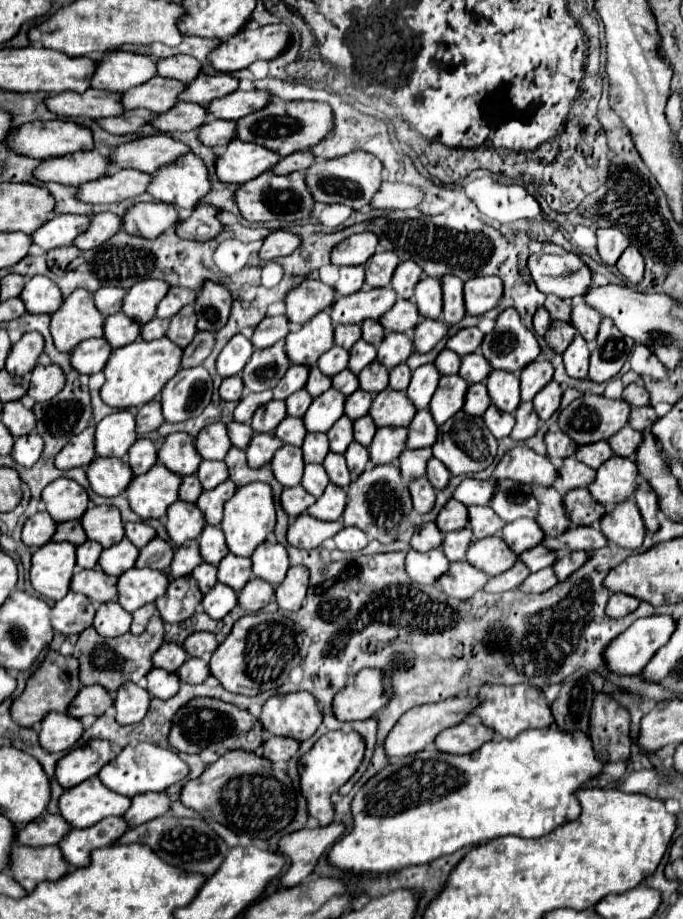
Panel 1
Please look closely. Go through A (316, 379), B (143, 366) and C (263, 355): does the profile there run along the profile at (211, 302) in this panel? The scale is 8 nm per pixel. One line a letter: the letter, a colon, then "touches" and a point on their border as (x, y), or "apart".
A: apart
B: apart
C: apart

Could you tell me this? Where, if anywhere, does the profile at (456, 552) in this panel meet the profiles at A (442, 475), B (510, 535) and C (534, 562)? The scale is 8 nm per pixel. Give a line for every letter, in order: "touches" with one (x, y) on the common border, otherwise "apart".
A: apart
B: apart
C: apart

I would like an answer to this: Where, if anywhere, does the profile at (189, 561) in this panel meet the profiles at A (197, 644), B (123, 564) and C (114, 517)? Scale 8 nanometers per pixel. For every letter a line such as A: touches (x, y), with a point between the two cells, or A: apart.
A: apart
B: apart
C: apart

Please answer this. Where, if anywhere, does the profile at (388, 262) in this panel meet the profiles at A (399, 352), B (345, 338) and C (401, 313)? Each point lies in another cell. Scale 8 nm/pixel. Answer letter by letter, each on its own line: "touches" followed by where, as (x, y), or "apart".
A: apart
B: apart
C: apart

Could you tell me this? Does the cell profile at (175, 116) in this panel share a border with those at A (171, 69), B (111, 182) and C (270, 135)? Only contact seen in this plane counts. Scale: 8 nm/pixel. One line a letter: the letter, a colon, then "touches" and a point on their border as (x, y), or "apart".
A: apart
B: apart
C: apart

